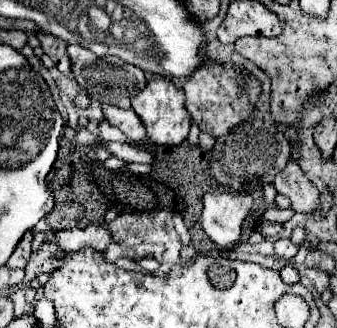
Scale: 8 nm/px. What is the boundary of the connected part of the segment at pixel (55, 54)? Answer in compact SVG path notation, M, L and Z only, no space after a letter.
M37 32L37 38L45 50L45 54L55 62L55 66L59 68L59 72L63 76L71 76L71 60L67 56L67 44L55 36L49 36L49 34L43 34L43 32Z

